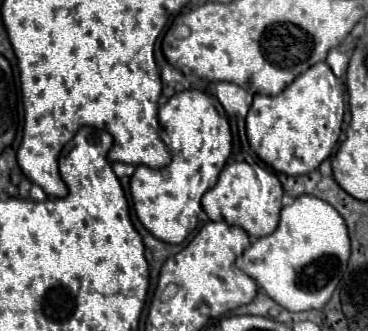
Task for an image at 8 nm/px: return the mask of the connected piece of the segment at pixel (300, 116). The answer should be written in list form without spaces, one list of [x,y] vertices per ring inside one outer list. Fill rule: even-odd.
[[[317,63],[287,85],[279,95],[255,95],[246,116],[249,145],[265,165],[287,175],[315,171],[333,151],[343,125],[343,85],[327,63]]]

